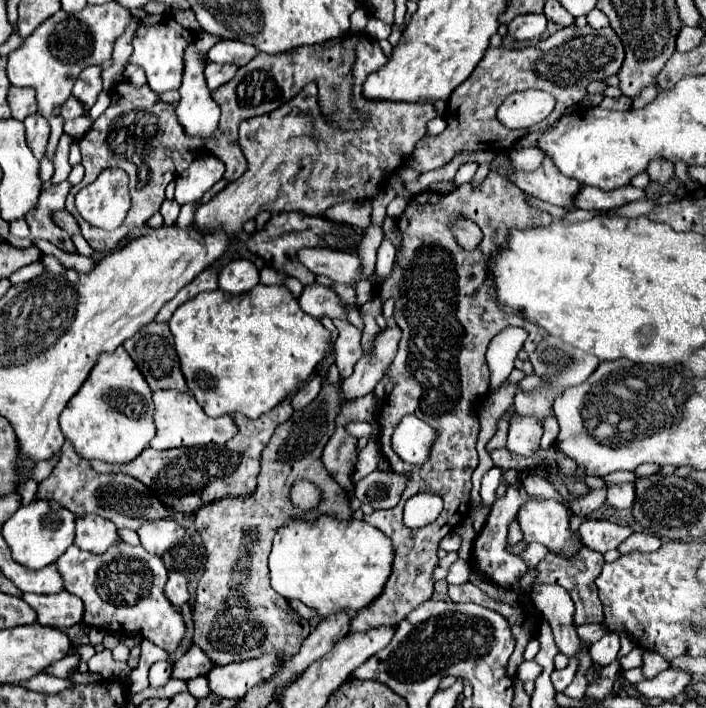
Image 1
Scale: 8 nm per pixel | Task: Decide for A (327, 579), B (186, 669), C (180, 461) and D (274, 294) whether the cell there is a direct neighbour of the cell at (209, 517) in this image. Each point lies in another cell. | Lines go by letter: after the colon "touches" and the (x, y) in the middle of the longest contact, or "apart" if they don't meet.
A: touches (272, 545)
B: touches (206, 653)
C: touches (256, 475)
D: touches (328, 343)

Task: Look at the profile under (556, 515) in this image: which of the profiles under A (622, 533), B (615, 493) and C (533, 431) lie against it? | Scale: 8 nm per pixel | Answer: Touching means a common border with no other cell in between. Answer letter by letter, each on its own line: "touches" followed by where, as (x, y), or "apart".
A: touches (579, 538)
B: apart
C: apart

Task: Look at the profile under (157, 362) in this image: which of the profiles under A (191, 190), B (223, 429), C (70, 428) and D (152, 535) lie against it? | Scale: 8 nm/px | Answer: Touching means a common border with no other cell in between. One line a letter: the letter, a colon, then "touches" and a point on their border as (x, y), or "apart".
A: apart
B: touches (171, 388)
C: touches (137, 368)
D: apart

